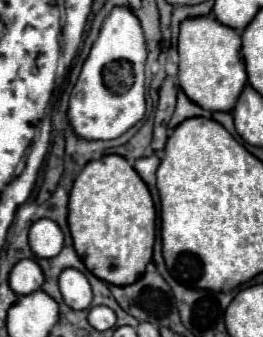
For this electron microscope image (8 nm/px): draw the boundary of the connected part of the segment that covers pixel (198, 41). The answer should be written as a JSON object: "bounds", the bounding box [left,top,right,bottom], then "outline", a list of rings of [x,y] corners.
{"bounds":[179,17,247,113],"outline":[[[213,17],[185,19],[179,33],[179,57],[179,85],[185,95],[207,111],[231,113],[237,97],[247,85],[247,73],[241,59],[241,35],[217,23]]]}

